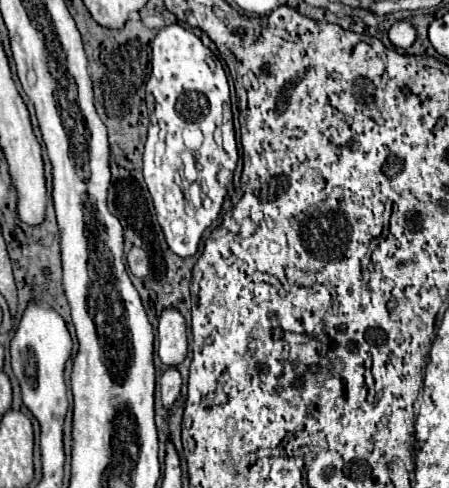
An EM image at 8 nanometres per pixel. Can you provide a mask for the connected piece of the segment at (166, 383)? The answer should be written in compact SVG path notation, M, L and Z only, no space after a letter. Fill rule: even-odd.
M171 367L161 377L161 399L165 409L171 409L171 405L179 397L179 389L181 389L181 375L175 367Z

